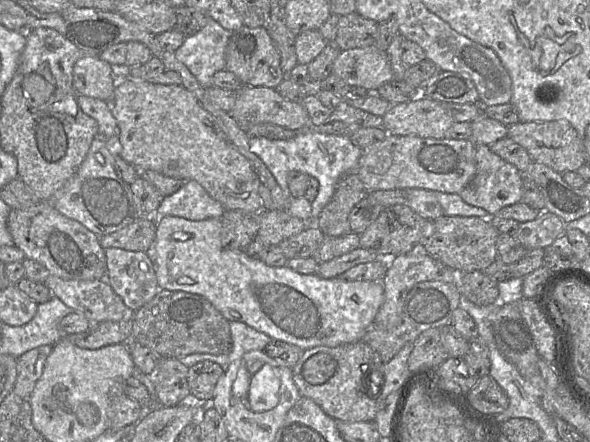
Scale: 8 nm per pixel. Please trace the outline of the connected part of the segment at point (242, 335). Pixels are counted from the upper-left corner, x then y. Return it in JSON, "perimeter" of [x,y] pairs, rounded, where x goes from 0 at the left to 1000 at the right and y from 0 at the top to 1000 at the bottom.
{"perimeter":[[[400,726],[388,729],[390,753],[395,769],[395,790],[385,803],[324,801],[302,810],[315,830],[324,830],[336,819],[358,817],[368,821],[380,837],[398,814],[408,812],[414,801],[427,792],[447,792],[463,767],[454,758],[437,751],[424,738]]]}

